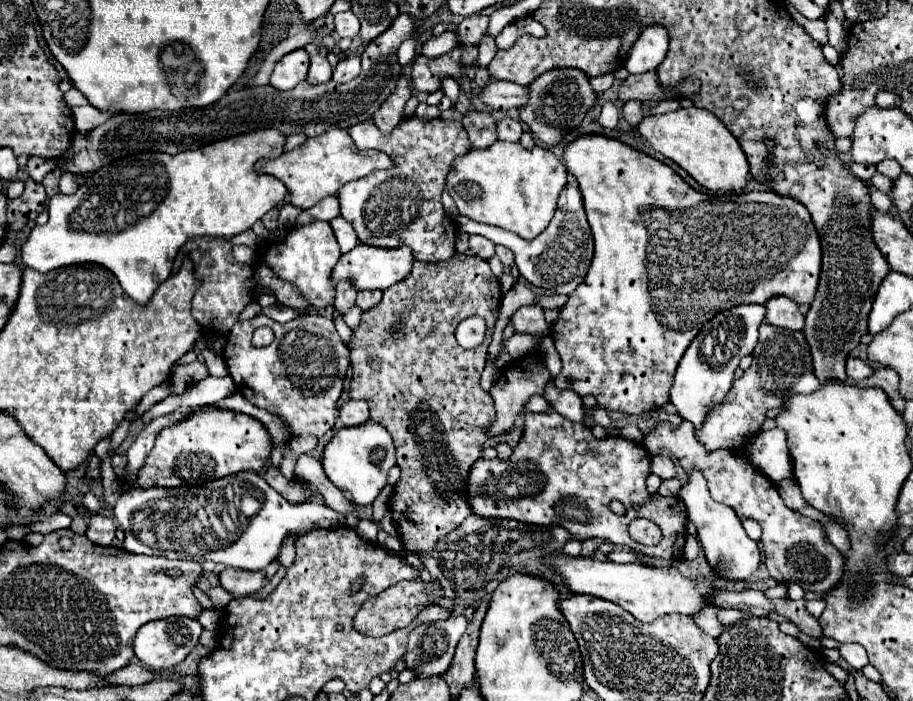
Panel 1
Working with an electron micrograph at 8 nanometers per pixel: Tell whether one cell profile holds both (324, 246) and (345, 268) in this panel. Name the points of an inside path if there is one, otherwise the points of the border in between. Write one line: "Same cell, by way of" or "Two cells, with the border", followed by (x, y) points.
Two cells, with the border (335, 286), (332, 283), (330, 277), (332, 271), (334, 270), (334, 267), (336, 266), (336, 263), (338, 263), (340, 257), (343, 254)

